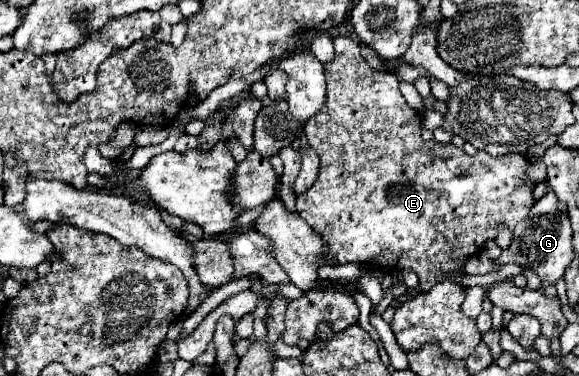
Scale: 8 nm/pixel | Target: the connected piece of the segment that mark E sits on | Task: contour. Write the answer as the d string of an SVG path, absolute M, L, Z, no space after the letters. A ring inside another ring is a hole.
M334 38L334 60L324 64L324 74L328 104L322 114L304 124L308 144L320 159L318 180L296 200L297 213L326 244L320 264L360 262L386 270L410 268L418 274L422 292L426 292L436 282L446 280L450 272L462 272L466 258L480 252L486 240L496 238L498 224L504 222L514 230L526 218L534 200L532 188L522 180L528 164L522 154L494 158L486 150L478 150L470 156L454 144L424 142L420 136L422 120L402 98L398 78L392 72L370 68L360 52L360 44L352 38ZM404 156L408 156L408 174L404 170Z

